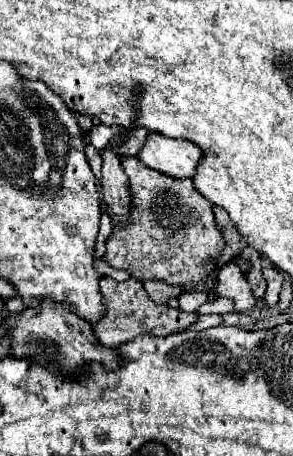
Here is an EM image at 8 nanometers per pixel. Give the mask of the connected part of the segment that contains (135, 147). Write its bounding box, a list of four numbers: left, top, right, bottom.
[117,128,149,156]

